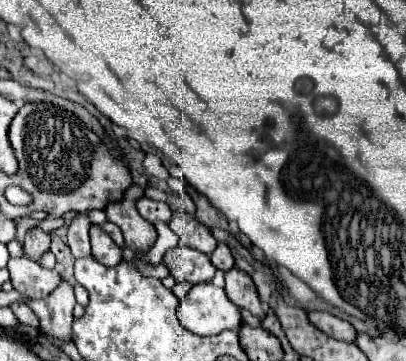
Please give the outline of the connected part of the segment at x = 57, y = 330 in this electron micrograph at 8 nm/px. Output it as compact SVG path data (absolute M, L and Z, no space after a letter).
M60 280L58 288L46 296L44 300L26 300L36 316L40 318L40 330L52 334L62 340L70 340L70 324L72 324L72 310L76 306L74 286L66 280Z

